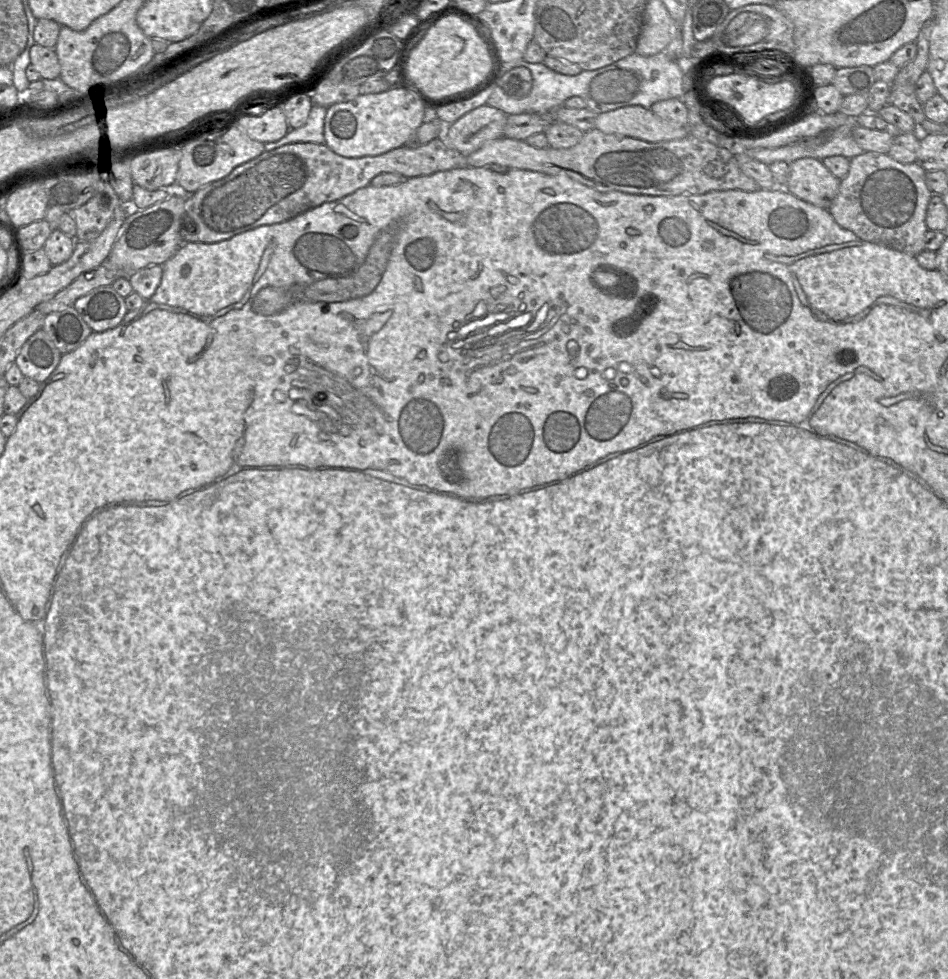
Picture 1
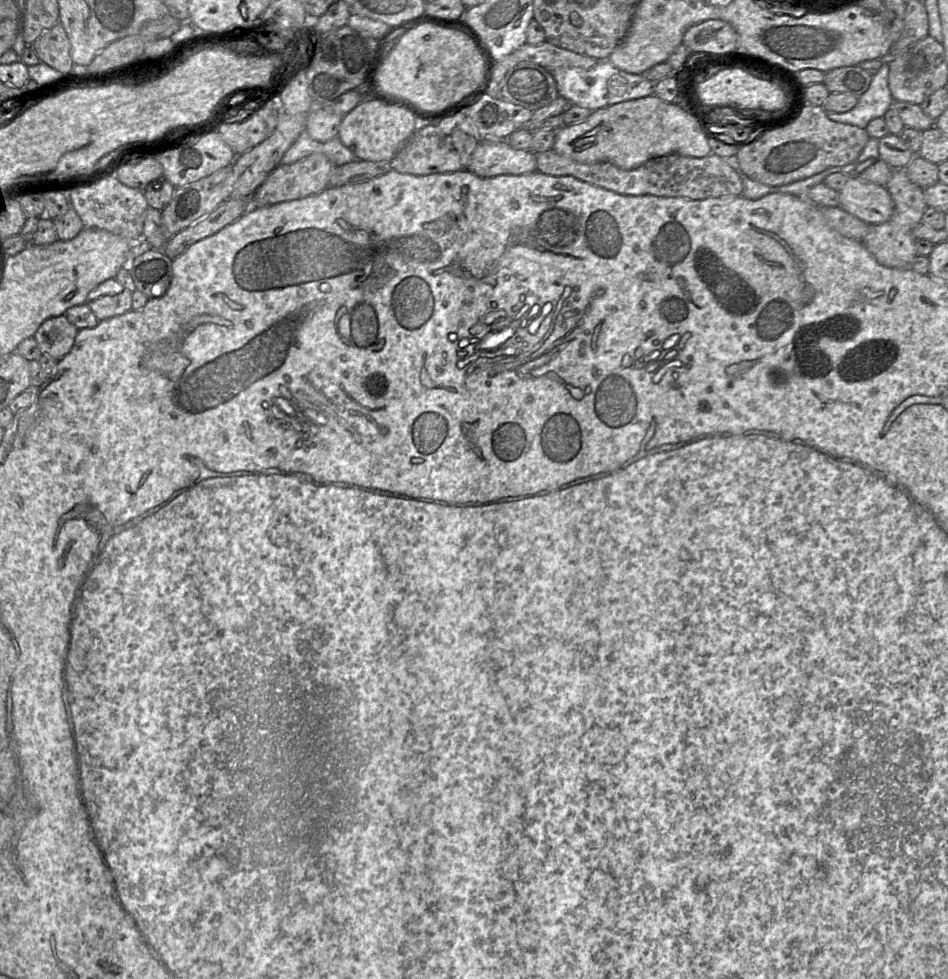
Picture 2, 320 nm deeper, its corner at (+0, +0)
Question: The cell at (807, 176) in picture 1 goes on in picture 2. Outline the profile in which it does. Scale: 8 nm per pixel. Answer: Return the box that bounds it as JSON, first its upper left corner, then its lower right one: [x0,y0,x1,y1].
[838,175,894,224]

